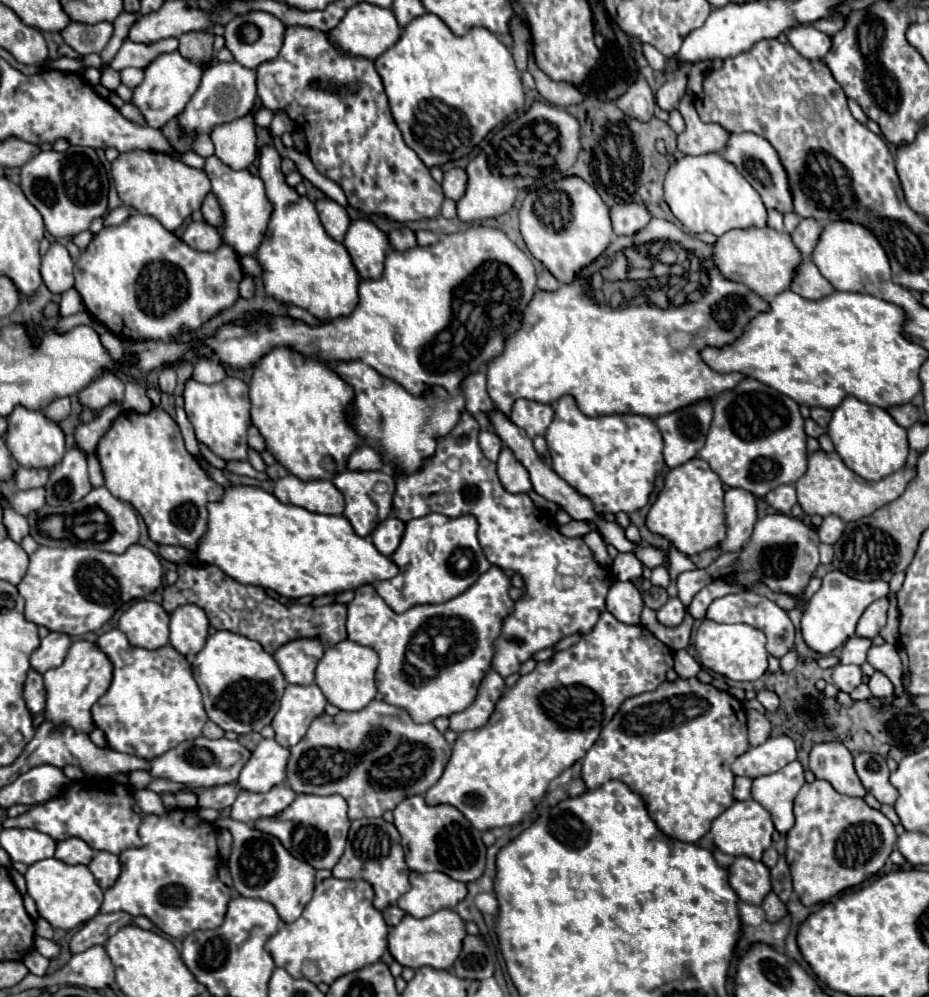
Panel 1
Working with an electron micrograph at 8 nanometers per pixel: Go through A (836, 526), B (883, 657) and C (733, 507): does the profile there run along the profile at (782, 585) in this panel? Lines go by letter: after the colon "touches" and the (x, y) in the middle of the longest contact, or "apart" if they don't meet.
A: touches (818, 535)
B: apart
C: touches (751, 534)

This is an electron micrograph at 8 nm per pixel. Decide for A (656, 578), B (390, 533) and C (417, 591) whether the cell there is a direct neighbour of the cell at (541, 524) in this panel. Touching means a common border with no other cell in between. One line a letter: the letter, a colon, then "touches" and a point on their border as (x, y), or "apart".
A: apart
B: touches (399, 518)
C: touches (457, 516)

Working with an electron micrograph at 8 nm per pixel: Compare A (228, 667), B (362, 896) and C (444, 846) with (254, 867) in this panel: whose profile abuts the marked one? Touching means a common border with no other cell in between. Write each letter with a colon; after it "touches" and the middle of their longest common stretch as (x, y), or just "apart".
A: apart
B: touches (303, 908)
C: apart

